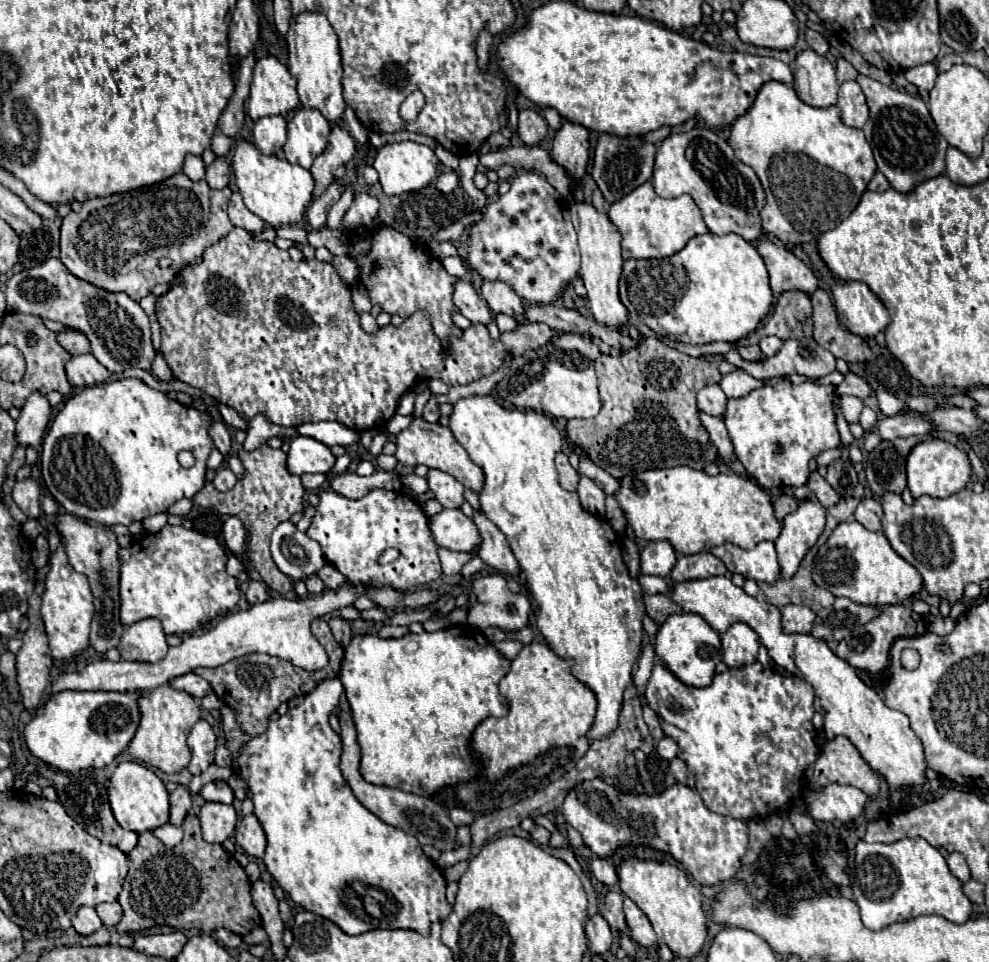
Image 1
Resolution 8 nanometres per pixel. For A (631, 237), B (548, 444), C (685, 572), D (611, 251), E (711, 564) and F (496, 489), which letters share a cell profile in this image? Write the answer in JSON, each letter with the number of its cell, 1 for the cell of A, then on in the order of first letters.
{"A":1,"B":2,"C":3,"D":4,"E":3,"F":2}

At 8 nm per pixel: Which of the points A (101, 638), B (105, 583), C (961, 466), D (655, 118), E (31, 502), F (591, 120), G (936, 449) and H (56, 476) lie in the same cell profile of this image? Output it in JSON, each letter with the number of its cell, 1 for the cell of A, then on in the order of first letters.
{"A":1,"B":1,"C":2,"D":3,"E":4,"F":3,"G":2,"H":5}

